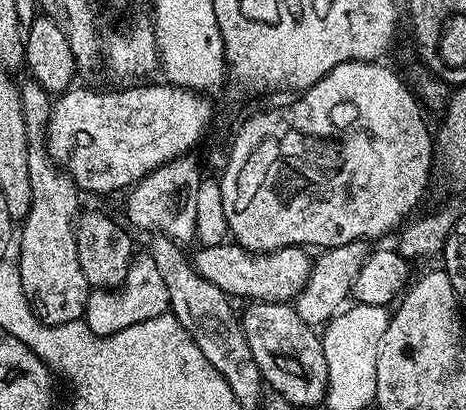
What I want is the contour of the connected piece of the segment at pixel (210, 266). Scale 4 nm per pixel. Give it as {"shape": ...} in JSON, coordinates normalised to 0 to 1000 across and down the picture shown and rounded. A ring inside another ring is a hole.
{"shape":[[[506,590],[442,595],[425,607],[425,615],[416,612],[410,624],[416,654],[436,680],[459,690],[491,727],[530,722],[532,734],[564,732],[618,741],[635,734],[659,688],[663,661],[672,656],[665,607],[655,600],[601,605],[594,615],[558,620],[526,612]]]}

